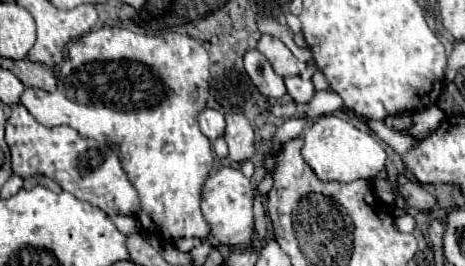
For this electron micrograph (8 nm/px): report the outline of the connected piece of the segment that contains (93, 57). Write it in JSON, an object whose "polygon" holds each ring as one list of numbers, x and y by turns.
{"polygon":[[133,19,119,21,118,25,105,25,92,29,85,33,81,39,77,39,71,47,69,53,61,65,59,71,59,87,55,93,47,93,47,91,39,91,39,89,25,89,25,93,21,95,21,103,27,107,27,111,45,127,55,127,55,125,69,125,73,127,81,137,87,139,97,139,97,141,105,141,109,145,117,145,119,147,119,157,121,157,121,165,129,177,129,181,133,183,133,187,139,193,139,207,145,215,149,215,151,221,141,221,141,233,143,235,155,235,161,241,169,241,175,243,183,237,199,237,205,239,209,233,209,227,201,215,199,203,201,203,201,185,207,179,207,175,211,173,213,167,213,149,211,149,211,141,199,131,199,123,197,117,199,113,205,109,207,103,207,91,209,91,209,65,211,65,211,55,205,49,205,45,201,41,197,41,191,35,191,25,195,22,189,22,181,26,175,26,161,31,152,31,135,23]]}

